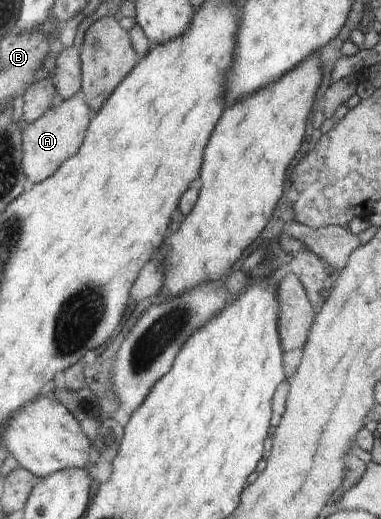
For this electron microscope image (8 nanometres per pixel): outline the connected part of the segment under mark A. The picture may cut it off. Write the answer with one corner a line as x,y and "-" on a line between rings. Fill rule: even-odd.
79,93
71,98
60,100
43,117
26,124
24,130
23,171
32,185
42,183
52,176
68,158
75,156
83,144
87,124
91,120
91,107

